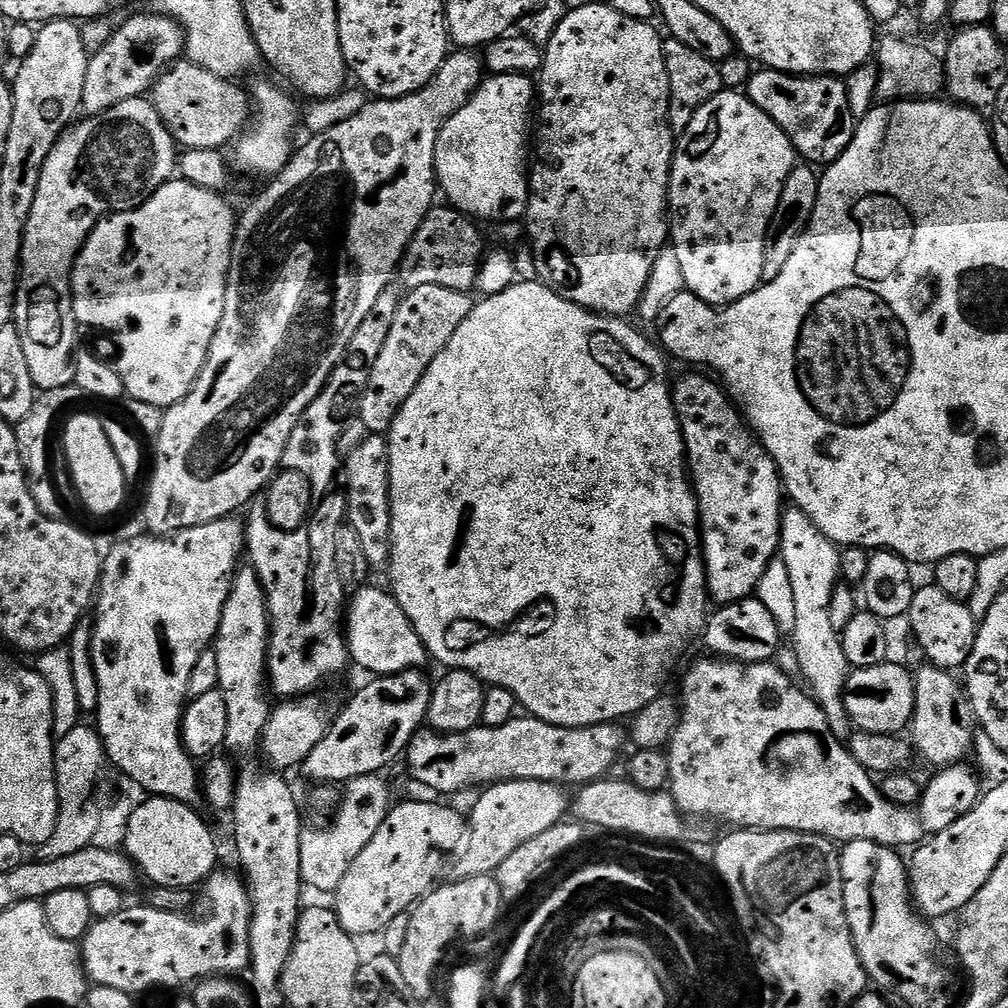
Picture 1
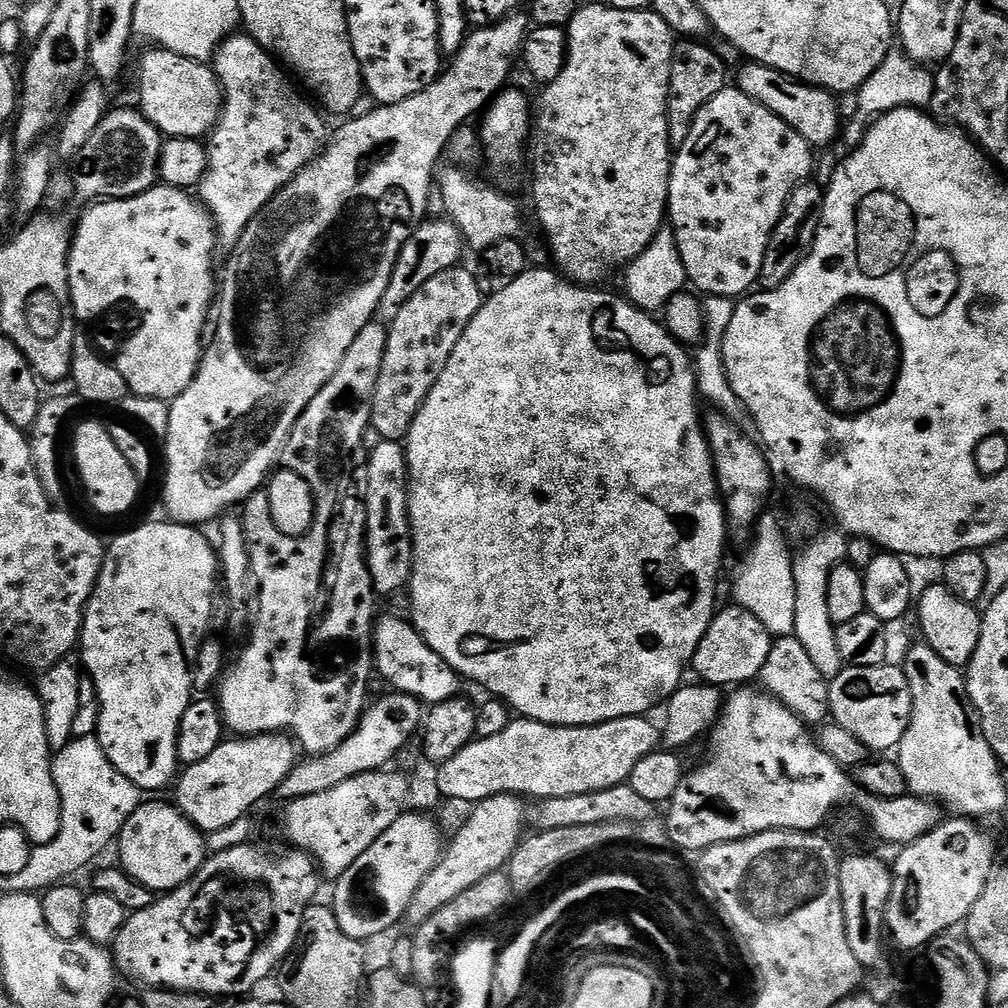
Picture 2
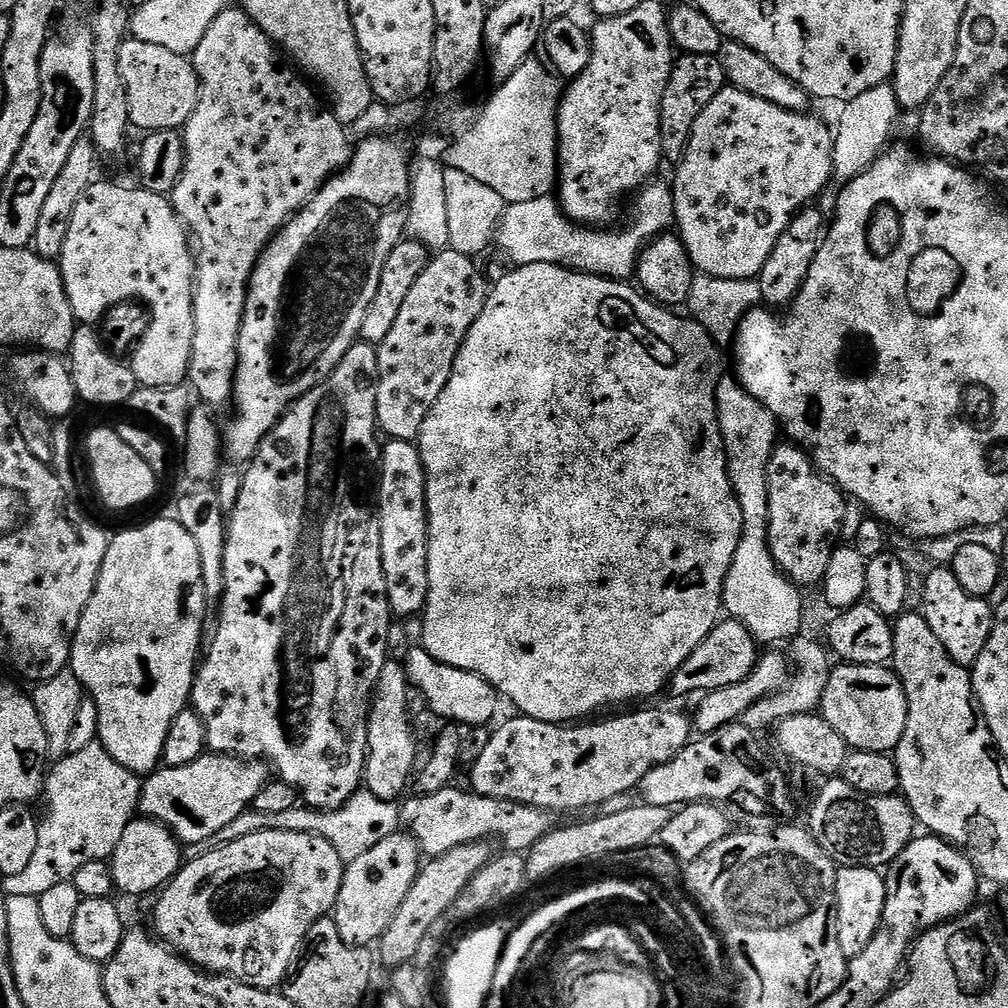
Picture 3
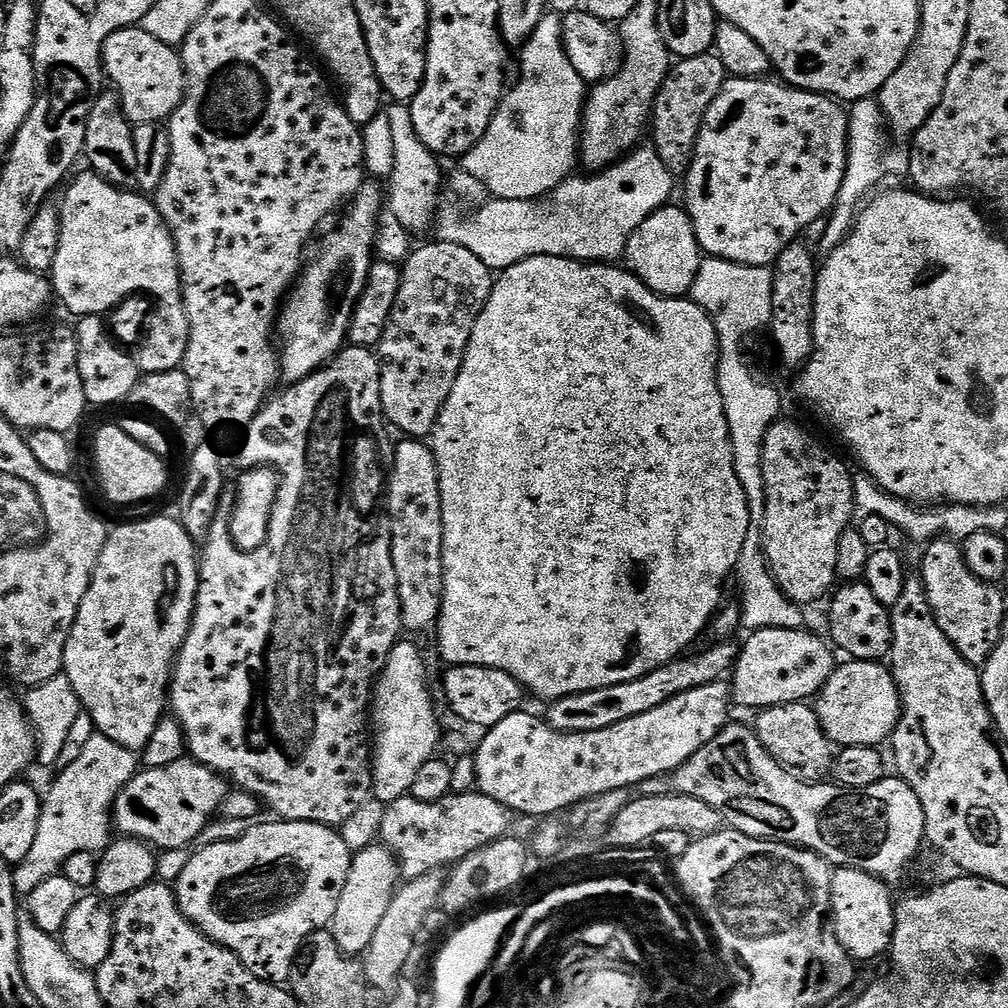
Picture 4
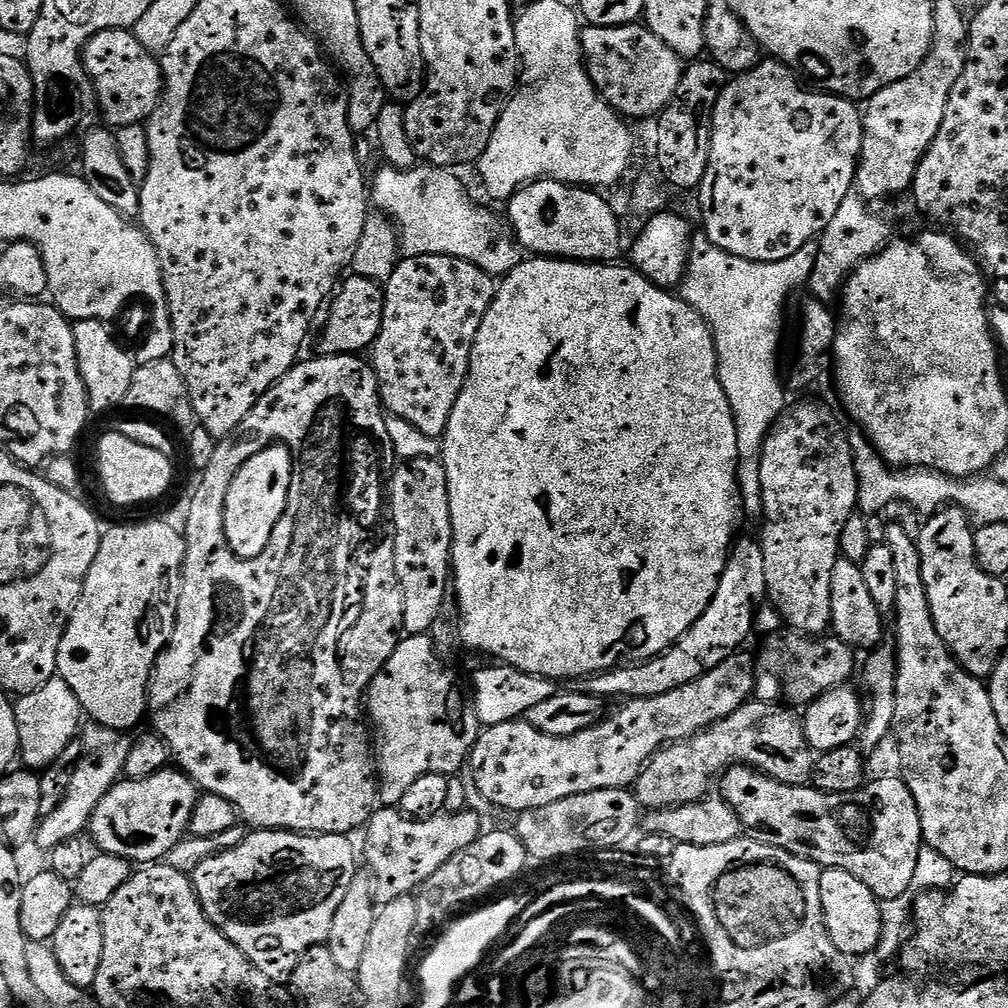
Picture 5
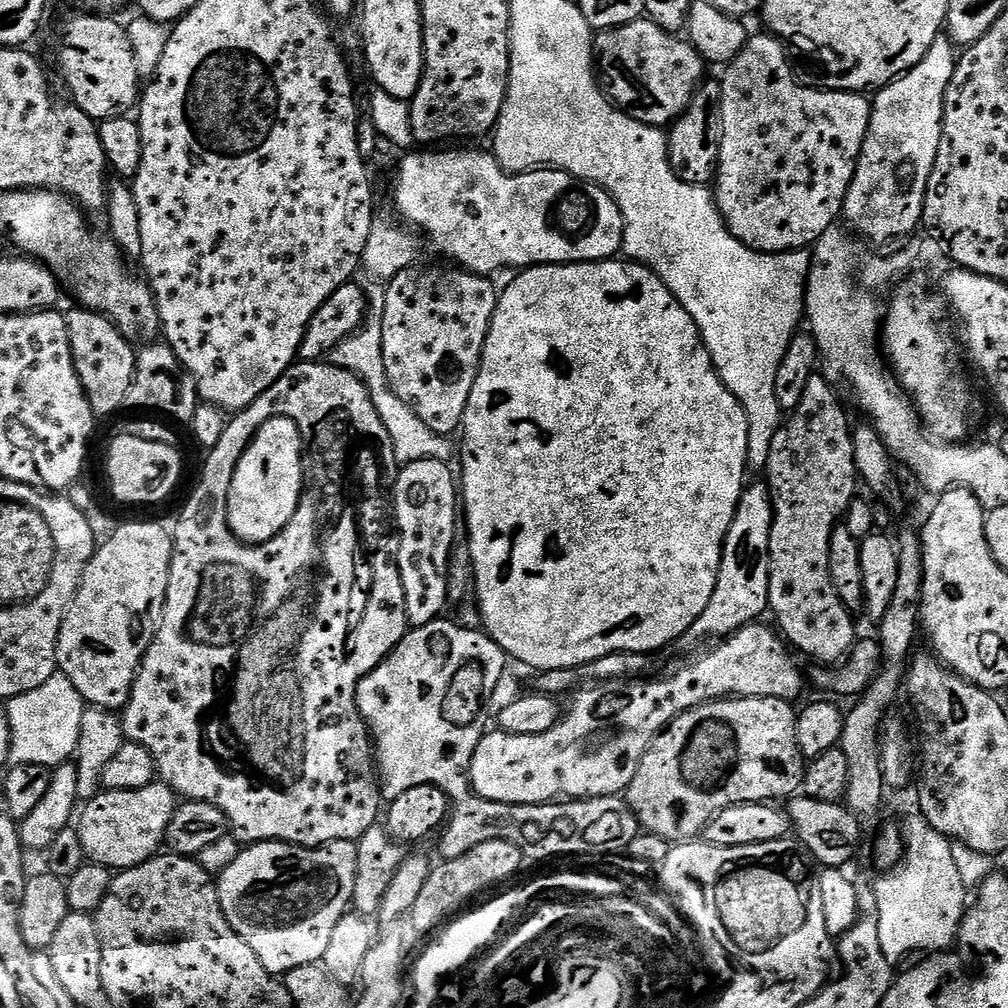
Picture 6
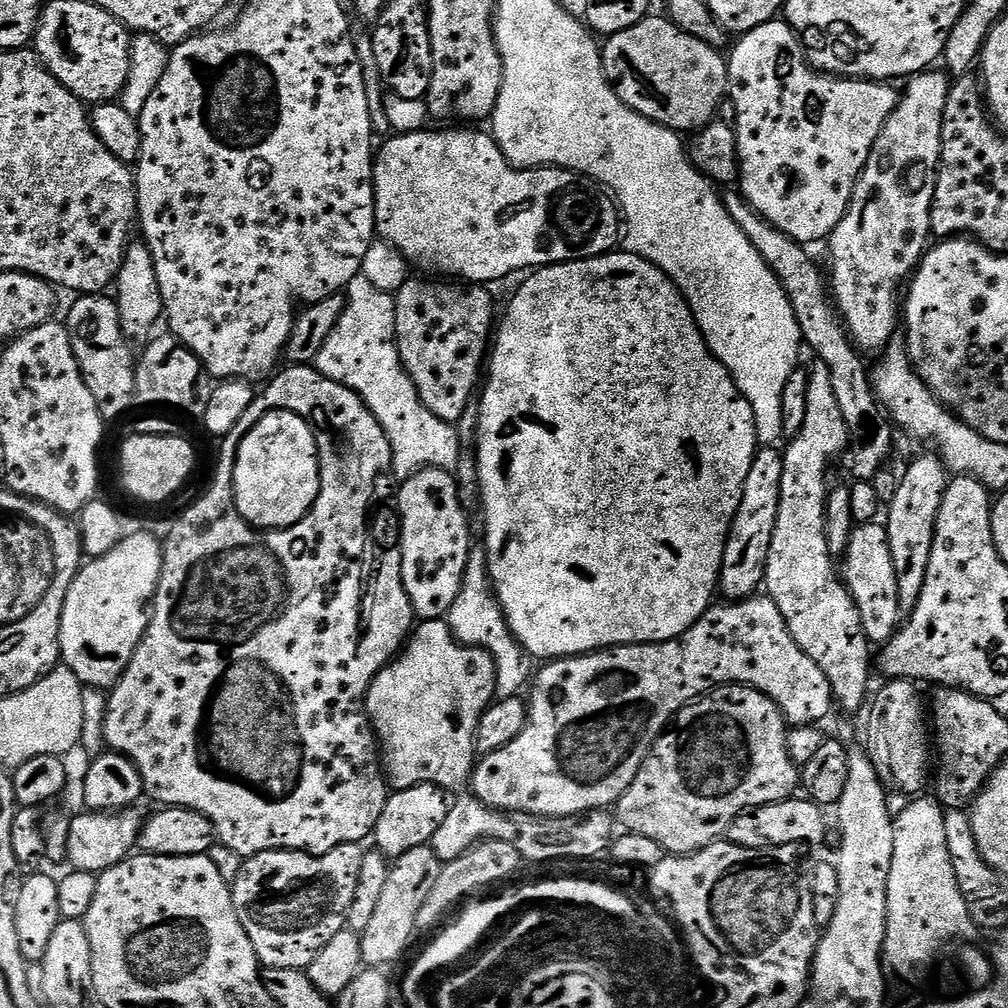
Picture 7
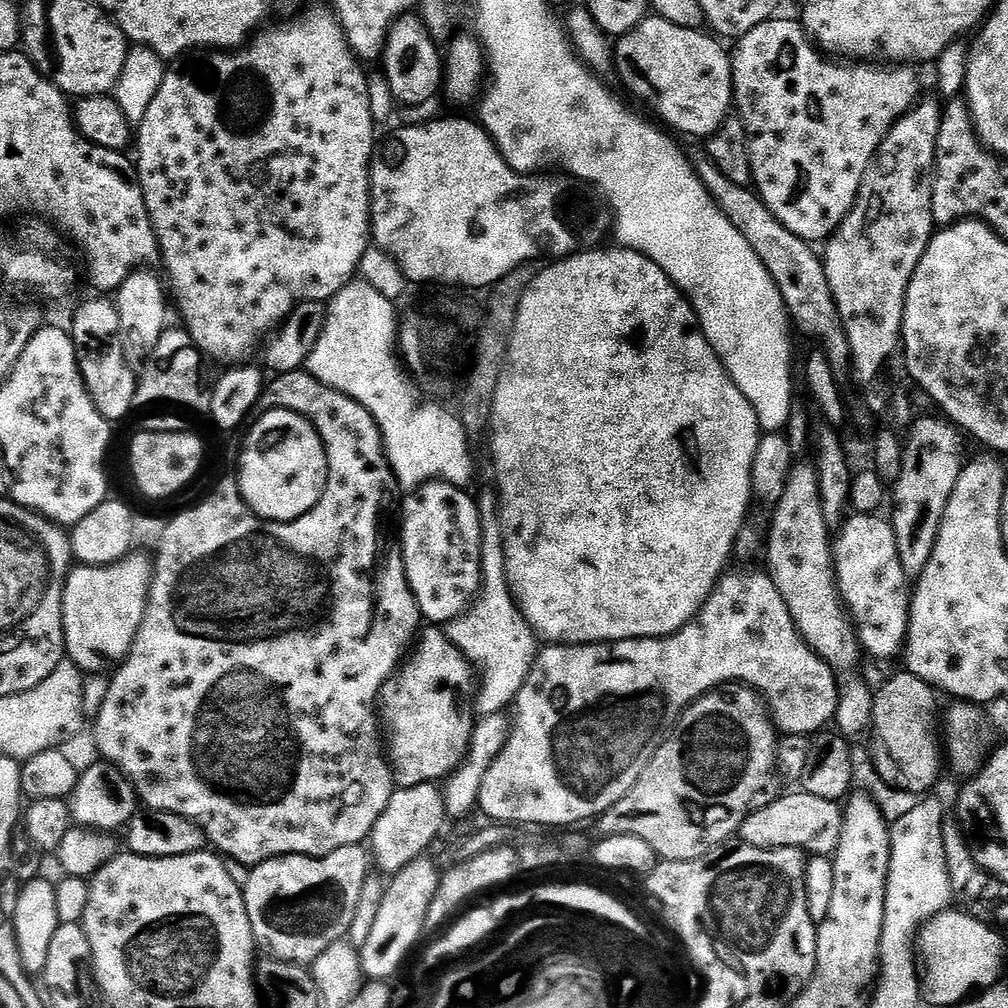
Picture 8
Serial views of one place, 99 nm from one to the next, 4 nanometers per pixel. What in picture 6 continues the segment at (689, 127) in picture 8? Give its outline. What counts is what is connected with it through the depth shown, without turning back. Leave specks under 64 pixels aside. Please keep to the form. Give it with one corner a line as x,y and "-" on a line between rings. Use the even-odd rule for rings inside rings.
647,18
617,28
603,29
594,40
594,60
598,65
598,79
605,96
617,108
643,124
668,126
675,122
688,109
692,97
706,76
706,61
693,44
679,35
662,30
662,26

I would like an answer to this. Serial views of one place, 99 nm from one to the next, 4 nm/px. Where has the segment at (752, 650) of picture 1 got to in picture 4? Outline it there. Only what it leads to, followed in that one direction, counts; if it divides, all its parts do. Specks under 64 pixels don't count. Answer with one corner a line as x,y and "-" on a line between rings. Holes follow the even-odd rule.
712,642
705,652
700,652
697,656
690,654
685,658
671,660
666,666
634,682
622,682
618,686
606,686
602,690
570,694
561,700
553,700
547,705
546,722
555,732
586,734
594,730
606,730
606,726
618,726
618,722
626,722
626,718
638,718
638,714
646,714
646,710
654,710
654,706
662,706
662,702
678,694
686,694
686,690
724,680
736,666
738,648
734,645
732,642

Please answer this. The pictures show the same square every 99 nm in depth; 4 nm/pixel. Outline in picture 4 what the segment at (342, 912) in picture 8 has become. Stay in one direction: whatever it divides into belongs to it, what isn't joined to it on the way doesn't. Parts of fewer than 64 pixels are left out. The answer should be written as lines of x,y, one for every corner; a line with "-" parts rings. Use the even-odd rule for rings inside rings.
279,818
273,819
271,822
273,824
253,823
237,840
220,841
214,845
197,847
181,876
175,880
174,891
182,914
197,930
203,932
216,944
221,944
226,950
230,950
240,959
240,964
246,966
246,970
250,970
250,974
254,974
259,980
283,985
291,977
292,965
295,964
296,956
308,936
315,932
325,931
331,925
334,910
338,910
338,898
342,898
342,889
346,886
346,874
350,874
354,852
343,841
341,833
335,827
327,824
315,824
309,820
281,820

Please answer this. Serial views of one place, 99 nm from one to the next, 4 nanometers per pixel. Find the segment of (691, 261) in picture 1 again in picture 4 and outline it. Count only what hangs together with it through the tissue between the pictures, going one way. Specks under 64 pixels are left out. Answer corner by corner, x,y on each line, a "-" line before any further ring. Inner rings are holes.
729,78
724,81
724,88
718,94
718,98
714,98
710,110
706,110
706,118
702,122
700,133
696,139
696,152
692,155
692,164
688,167
688,175
682,180
682,184
684,184
682,204
693,222
694,234
700,244
700,251
705,257
729,260
751,268
766,268
775,265
782,250
786,250
786,246
797,243
803,237
800,235
811,224
818,223
817,225
819,225
831,213
832,207
840,196
842,178
846,174
848,165
847,111
831,96
819,96
817,92
802,92
799,88
793,88
783,82
773,80
772,78
754,80

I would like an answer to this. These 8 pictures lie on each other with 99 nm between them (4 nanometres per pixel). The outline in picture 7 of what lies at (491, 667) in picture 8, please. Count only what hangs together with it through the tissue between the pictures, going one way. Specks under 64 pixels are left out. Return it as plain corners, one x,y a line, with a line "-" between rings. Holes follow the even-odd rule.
474,544
467,558
466,574
460,587
458,598
454,598
454,606
450,606
446,617
450,630
461,644
469,648
481,648
490,653
496,662
496,695
515,696
523,693
530,680
528,663
530,657
525,652
516,636
513,634
504,611
500,609
500,601
492,588
492,581
488,577
488,557
483,545

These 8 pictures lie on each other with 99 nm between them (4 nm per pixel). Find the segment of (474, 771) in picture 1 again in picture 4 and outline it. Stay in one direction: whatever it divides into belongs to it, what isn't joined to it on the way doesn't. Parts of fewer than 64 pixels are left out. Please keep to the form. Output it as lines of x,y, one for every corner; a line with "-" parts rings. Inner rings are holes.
716,680
713,684
686,690
686,694
678,694
662,702
662,706
654,706
654,710
646,710
646,714
638,714
638,718
626,718
626,722
618,722
618,726
606,726
606,730
586,734
555,732
541,717
539,720
527,710
521,710
502,718
498,726
489,728
485,740
475,749
475,787
494,802
504,805
509,813
521,812
524,816
547,818
563,808
610,790
631,789
651,776
671,774
675,768
682,766
682,762
698,754
706,742
714,739
730,723
728,704
730,708
729,685
724,680

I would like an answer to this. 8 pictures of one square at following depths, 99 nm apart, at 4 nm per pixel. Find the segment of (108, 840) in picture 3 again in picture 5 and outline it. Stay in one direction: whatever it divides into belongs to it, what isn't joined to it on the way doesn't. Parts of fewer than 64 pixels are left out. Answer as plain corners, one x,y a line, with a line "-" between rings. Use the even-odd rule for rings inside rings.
95,722
89,723
83,729
84,752
75,768
72,769
73,777
69,789
66,790
62,802
49,816
43,817
40,827
37,828
34,837
35,847
45,848
45,853
52,851
66,843
67,840
75,840
88,827
92,821
94,810
98,810
98,802
106,798
106,794
124,776
126,758
130,755
133,739
127,732
119,732
113,728
107,728

